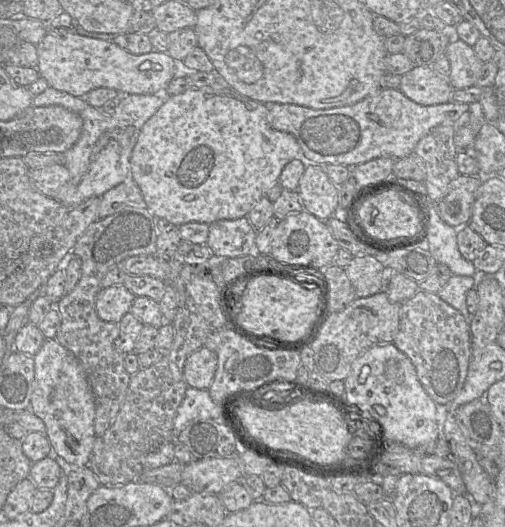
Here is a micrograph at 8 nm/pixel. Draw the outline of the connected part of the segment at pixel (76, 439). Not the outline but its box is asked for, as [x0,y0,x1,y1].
[30,339,96,467]

